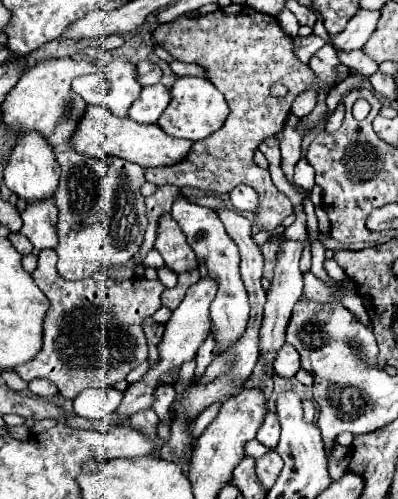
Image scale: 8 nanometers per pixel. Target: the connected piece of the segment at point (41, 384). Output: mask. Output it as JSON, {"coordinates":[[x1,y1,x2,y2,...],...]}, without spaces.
{"coordinates":[[34,379,34,381,30,381,28,389,30,389,34,395,38,395,38,397,52,397,52,395,58,393,56,385,50,383,50,381,46,381,46,379]]}

